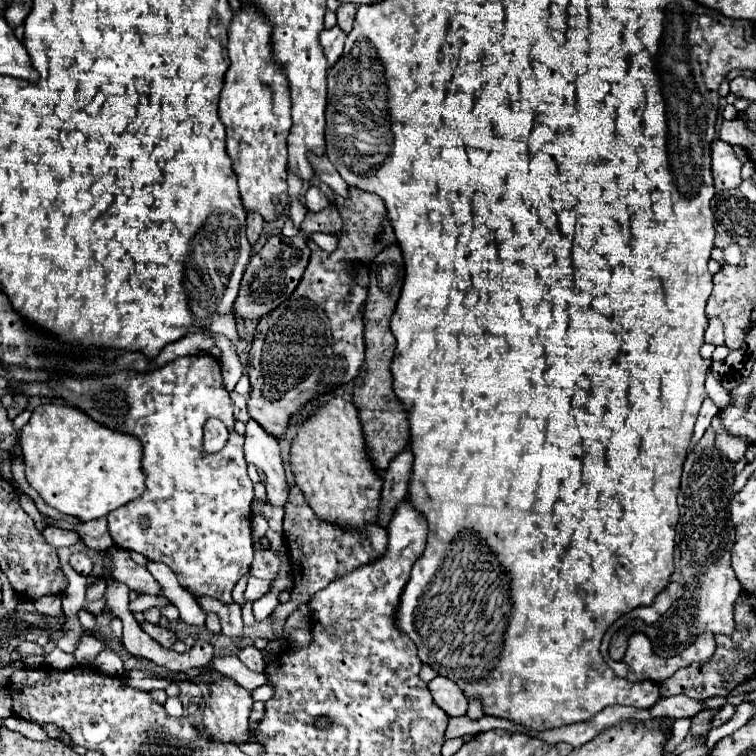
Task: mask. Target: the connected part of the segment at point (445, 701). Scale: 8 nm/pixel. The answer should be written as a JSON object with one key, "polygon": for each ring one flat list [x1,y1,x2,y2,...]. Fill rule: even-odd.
{"polygon":[[436,676,430,684,428,684,432,696,434,696,434,702,450,716,464,716,466,714,466,708,468,708,468,700,466,696,462,694,462,690,448,678,444,676]]}

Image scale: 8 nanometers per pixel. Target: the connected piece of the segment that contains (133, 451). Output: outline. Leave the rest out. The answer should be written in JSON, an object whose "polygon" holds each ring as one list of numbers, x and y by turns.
{"polygon":[[42,404,32,412,30,422,20,432,20,446,26,462,26,480,42,496,42,500,66,516,74,516,80,522,96,520,110,514,116,508,138,498,144,490,142,472,142,446,130,434,118,434,74,406,64,404]]}

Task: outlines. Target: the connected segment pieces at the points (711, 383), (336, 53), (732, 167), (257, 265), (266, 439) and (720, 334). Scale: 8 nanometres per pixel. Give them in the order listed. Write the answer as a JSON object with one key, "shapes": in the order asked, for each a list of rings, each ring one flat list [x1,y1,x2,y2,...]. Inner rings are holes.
{"shapes":[[[708,372,708,378,706,378,706,392,708,392,710,400,712,400,720,410,724,410,724,408,732,402,730,392,722,386,712,372]],[[338,26,330,28,330,30,322,30,320,34,320,44,324,48,324,56,328,60,328,66,332,68,336,64,336,60,342,56,342,48,344,48,344,40,346,34,342,34,342,30]],[[722,140,712,142,712,178,714,178,714,188,718,192,722,190,734,190,740,186,740,160,736,158,734,150,730,144]],[[272,236,266,240,264,248,250,258,250,264,246,266,238,298,234,302,234,314,240,318,262,318,274,306,280,306,290,294,296,290,298,282,302,280,302,274,308,266,310,250,306,246,306,240,302,236,286,238,286,236]],[[254,420,246,422,244,440,246,440,244,442,246,462,260,468,266,476,266,492,268,492,270,504,284,506,286,498,288,498,288,490,286,490,286,476,284,476,284,468,282,468,278,440,274,436,270,436]],[[712,318,708,328,706,328,706,342,718,346,724,344,724,330,722,330,722,322,718,322,718,318]]]}

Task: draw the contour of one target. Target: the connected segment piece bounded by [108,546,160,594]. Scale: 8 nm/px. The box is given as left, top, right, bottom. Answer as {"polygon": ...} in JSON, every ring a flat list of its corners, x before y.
{"polygon":[[112,546,108,550,108,554,112,560,112,564,110,564,110,578,112,580,130,586,130,590,134,590,134,592,160,594,160,586,152,578,152,574,146,568,138,566,126,550,118,550,116,546]]}

